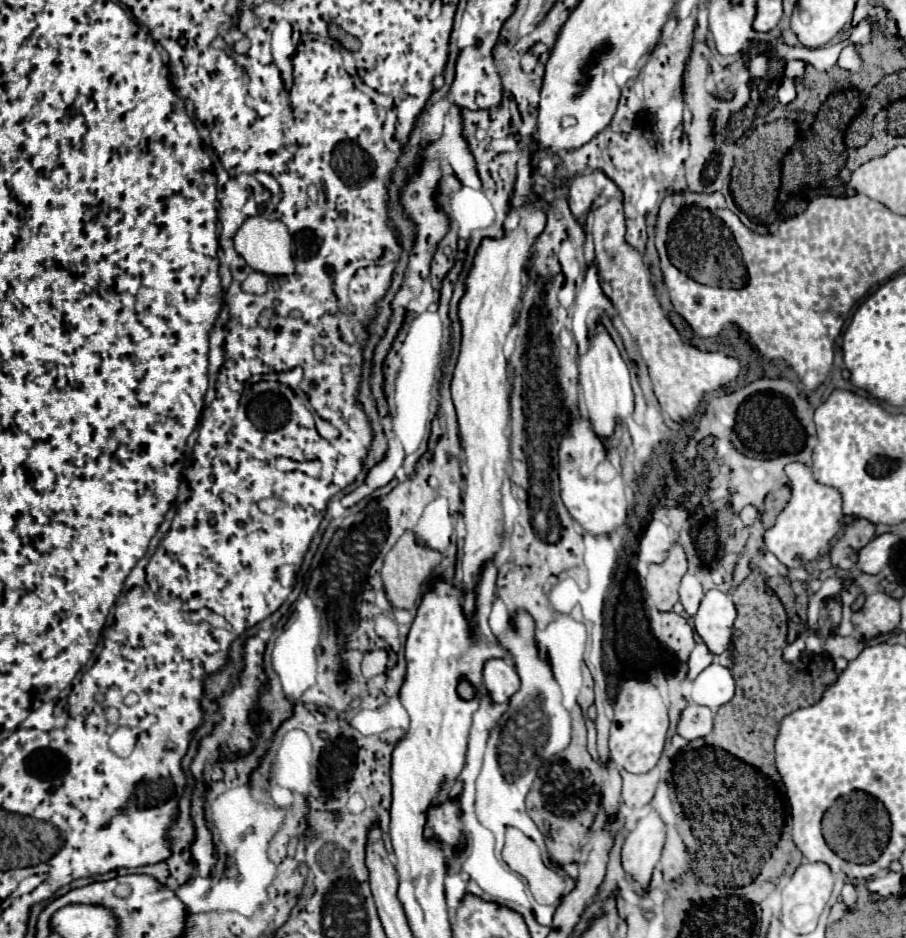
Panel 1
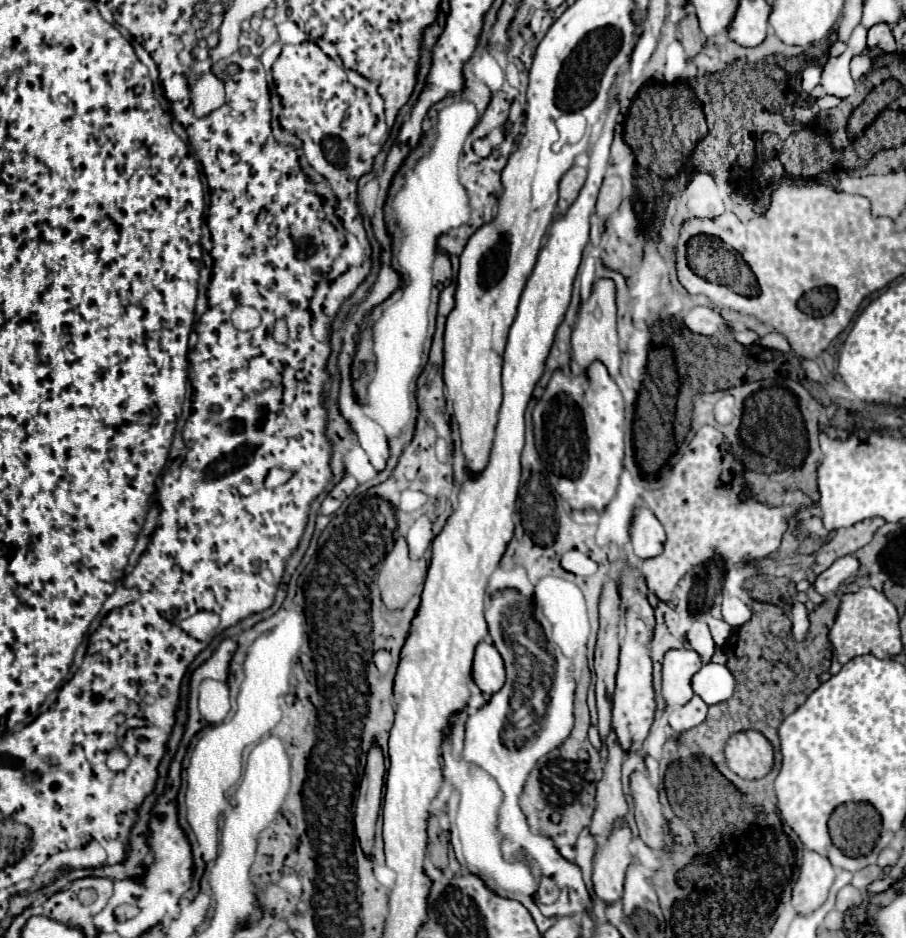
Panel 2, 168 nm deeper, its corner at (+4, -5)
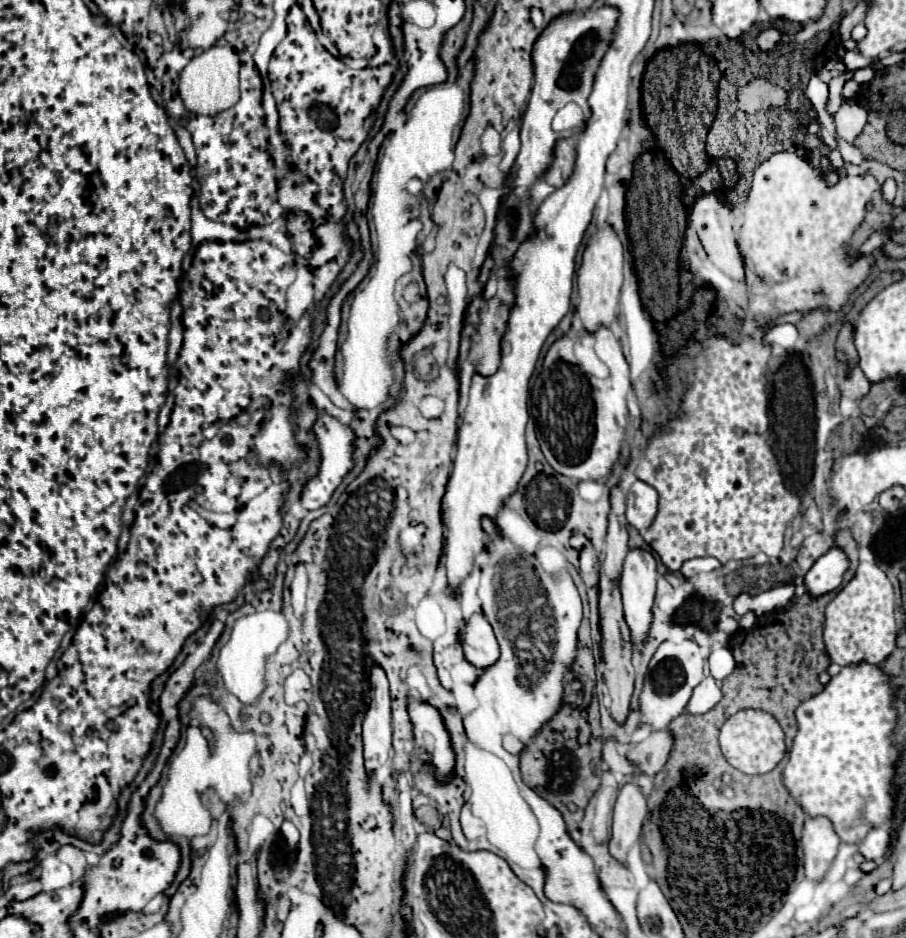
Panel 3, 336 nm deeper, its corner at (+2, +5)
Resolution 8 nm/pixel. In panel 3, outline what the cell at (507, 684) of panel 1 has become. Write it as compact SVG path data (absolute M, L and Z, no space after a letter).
M474 613L466 621L466 625L460 631L460 643L466 659L478 669L494 665L498 661L498 643L490 623L482 613Z

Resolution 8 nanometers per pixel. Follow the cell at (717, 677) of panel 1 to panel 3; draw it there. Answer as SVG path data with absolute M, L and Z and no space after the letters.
M728 647L714 649L708 661L710 661L710 673L712 673L712 677L716 677L716 681L722 681L724 677L728 677L736 665L734 655Z

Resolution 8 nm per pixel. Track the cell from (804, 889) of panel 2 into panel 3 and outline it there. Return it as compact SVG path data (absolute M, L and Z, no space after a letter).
M806 817L802 831L804 849L804 869L806 877L818 881L824 877L838 853L840 837L828 817Z

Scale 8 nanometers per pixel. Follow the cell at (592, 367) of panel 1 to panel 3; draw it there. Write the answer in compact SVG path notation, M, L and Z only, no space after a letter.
M604 223L602 227L596 227L590 235L590 241L586 243L586 249L582 253L582 265L578 269L578 313L588 331L596 331L600 325L610 327L616 319L618 309L618 295L622 287L622 243L614 231L612 225Z

